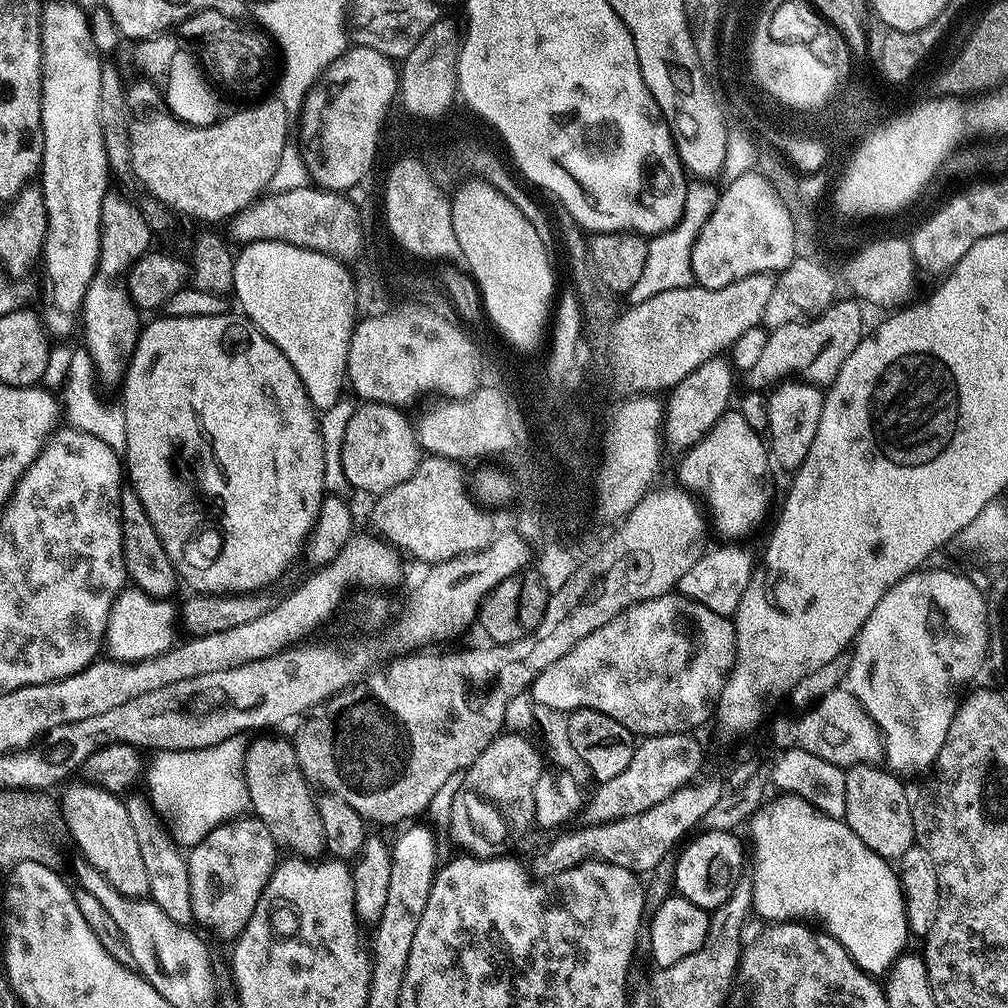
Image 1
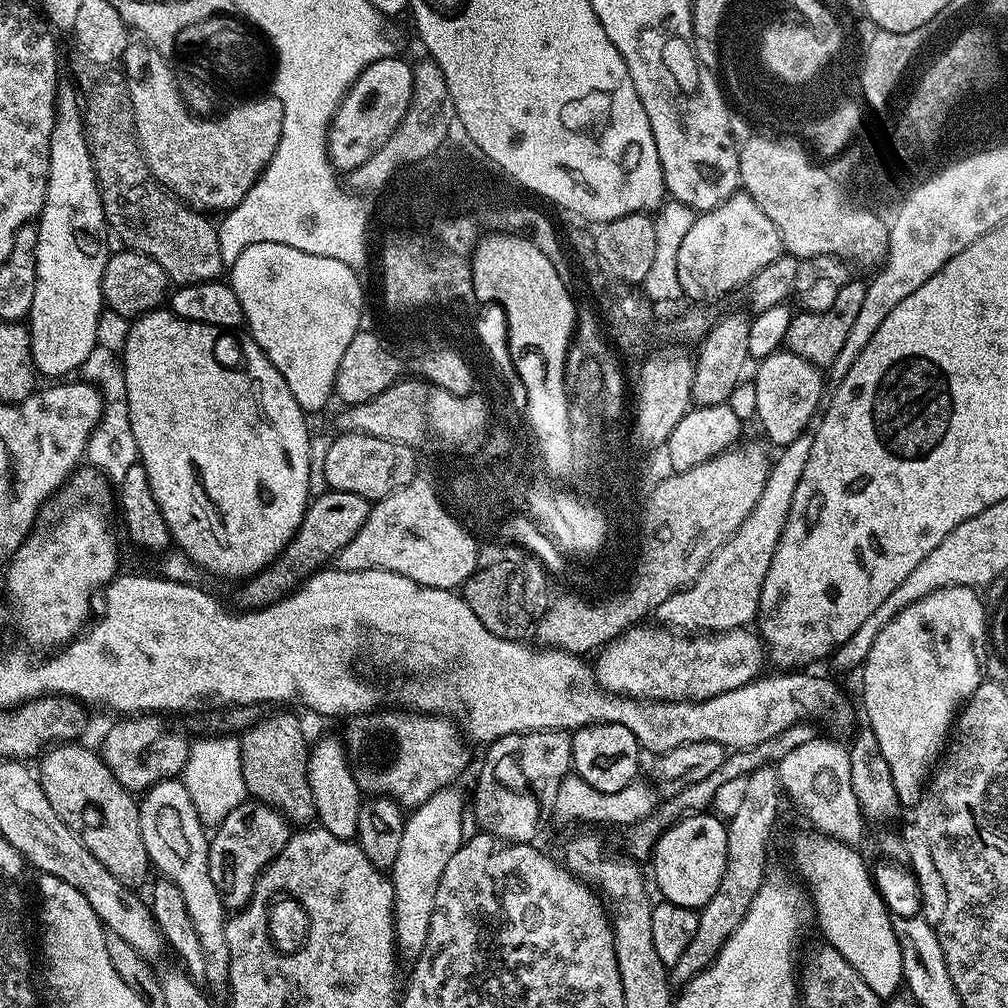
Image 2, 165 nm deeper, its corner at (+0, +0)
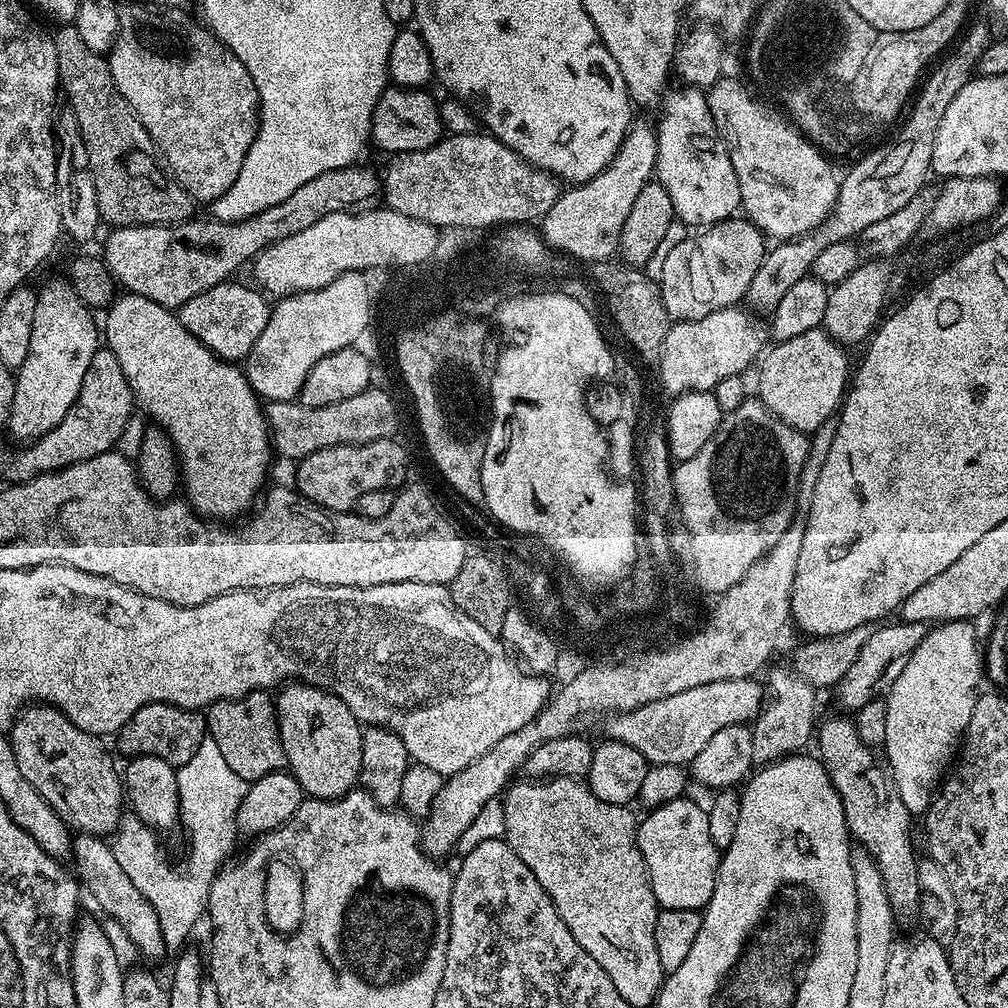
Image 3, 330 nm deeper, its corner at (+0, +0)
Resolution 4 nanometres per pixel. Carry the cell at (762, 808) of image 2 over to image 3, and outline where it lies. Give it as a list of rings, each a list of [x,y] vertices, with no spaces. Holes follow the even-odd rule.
[[[791,667],[776,668],[766,679],[766,688],[771,699],[765,703],[761,713],[751,725],[754,738],[754,761],[757,765],[767,766],[786,756],[795,756],[814,736],[814,727],[818,722],[816,716],[817,689],[807,680],[803,680]]]

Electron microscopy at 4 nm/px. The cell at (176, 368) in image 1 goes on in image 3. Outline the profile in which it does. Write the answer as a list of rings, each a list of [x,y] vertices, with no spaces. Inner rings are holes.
[[[131,294],[117,295],[116,299],[108,305],[103,316],[103,343],[112,351],[114,358],[118,358],[118,366],[122,366],[122,374],[126,374],[126,382],[132,391],[133,401],[138,405],[139,411],[143,413],[143,415],[147,417],[153,425],[163,428],[165,434],[172,440],[172,446],[176,449],[178,457],[178,476],[182,481],[182,492],[185,492],[183,495],[186,497],[187,503],[204,518],[215,518],[220,522],[232,522],[235,521],[232,520],[235,516],[241,515],[240,517],[243,517],[245,513],[247,513],[249,509],[257,503],[258,497],[261,495],[262,489],[265,487],[270,465],[270,437],[268,435],[268,421],[265,413],[262,411],[261,397],[257,395],[255,389],[252,388],[252,384],[248,380],[247,371],[245,371],[239,363],[231,360],[224,360],[220,356],[215,356],[215,354],[209,350],[201,340],[194,338],[194,334],[192,334],[190,330],[186,330],[186,326],[180,324],[180,317],[175,311],[173,311],[173,309],[158,306],[158,302],[150,302],[150,298],[142,298],[141,296],[133,296]]]

